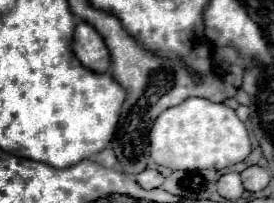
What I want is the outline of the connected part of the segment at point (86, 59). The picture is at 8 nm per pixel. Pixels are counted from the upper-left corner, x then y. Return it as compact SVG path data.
M78 23L74 31L74 53L80 59L80 63L92 71L104 73L110 69L110 51L100 37L100 33L88 25L88 23Z

